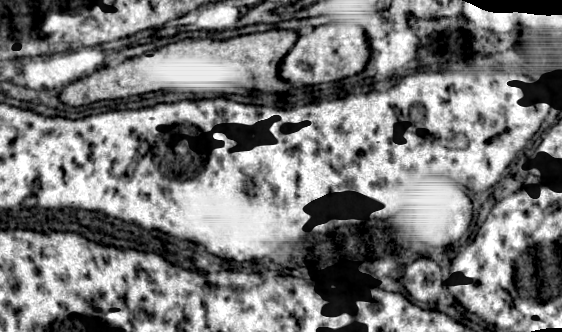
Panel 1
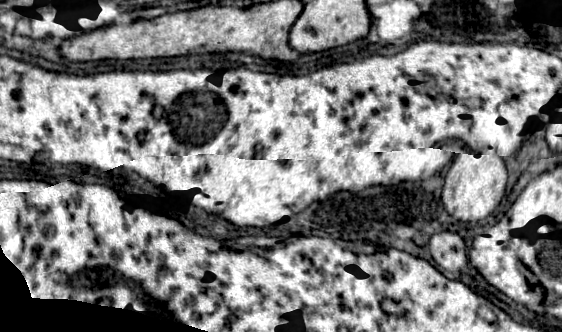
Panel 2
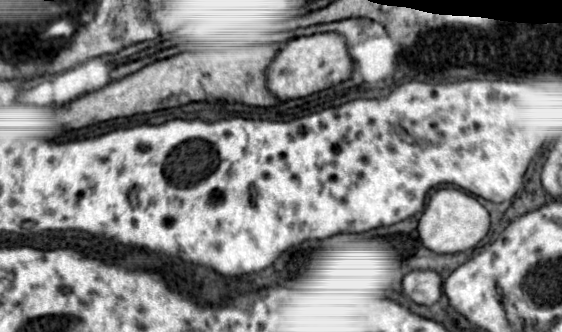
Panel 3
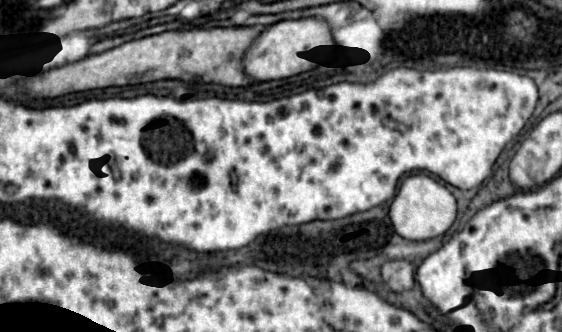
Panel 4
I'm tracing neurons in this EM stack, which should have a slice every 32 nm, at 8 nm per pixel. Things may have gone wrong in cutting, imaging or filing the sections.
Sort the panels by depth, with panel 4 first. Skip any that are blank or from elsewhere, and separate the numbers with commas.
4, 3, 2, 1

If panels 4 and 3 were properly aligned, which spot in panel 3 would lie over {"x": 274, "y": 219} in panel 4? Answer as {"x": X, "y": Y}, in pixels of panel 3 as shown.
{"x": 295, "y": 235}

